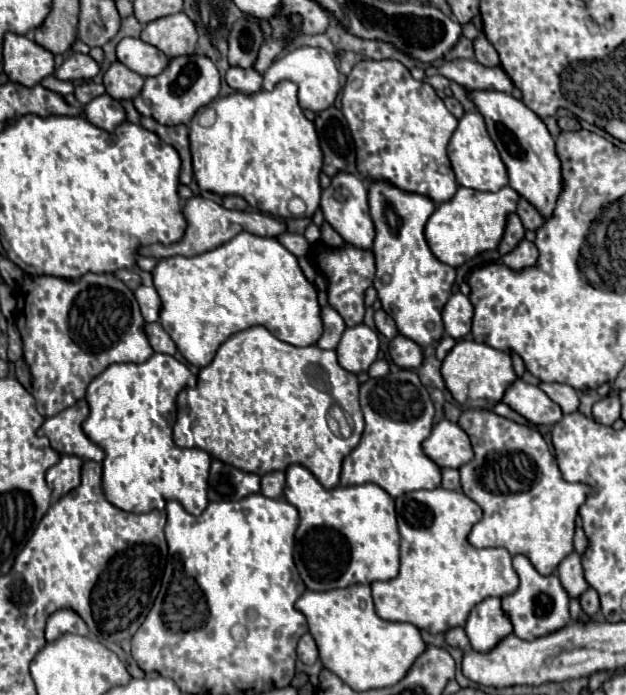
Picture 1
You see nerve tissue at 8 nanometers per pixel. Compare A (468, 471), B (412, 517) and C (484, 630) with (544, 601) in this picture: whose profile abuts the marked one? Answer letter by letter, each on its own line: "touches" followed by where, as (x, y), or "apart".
A: touches (532, 564)
B: touches (518, 578)
C: touches (506, 615)

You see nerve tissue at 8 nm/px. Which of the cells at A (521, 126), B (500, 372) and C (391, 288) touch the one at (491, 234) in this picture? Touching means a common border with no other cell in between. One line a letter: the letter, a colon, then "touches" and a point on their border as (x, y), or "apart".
A: touches (514, 190)
B: apart
C: touches (428, 244)

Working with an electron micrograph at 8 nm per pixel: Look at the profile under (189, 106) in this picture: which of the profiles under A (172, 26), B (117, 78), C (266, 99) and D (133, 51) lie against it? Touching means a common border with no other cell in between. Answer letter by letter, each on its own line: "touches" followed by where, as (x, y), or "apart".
A: touches (182, 54)
B: touches (140, 89)
C: touches (200, 108)
D: touches (160, 71)

